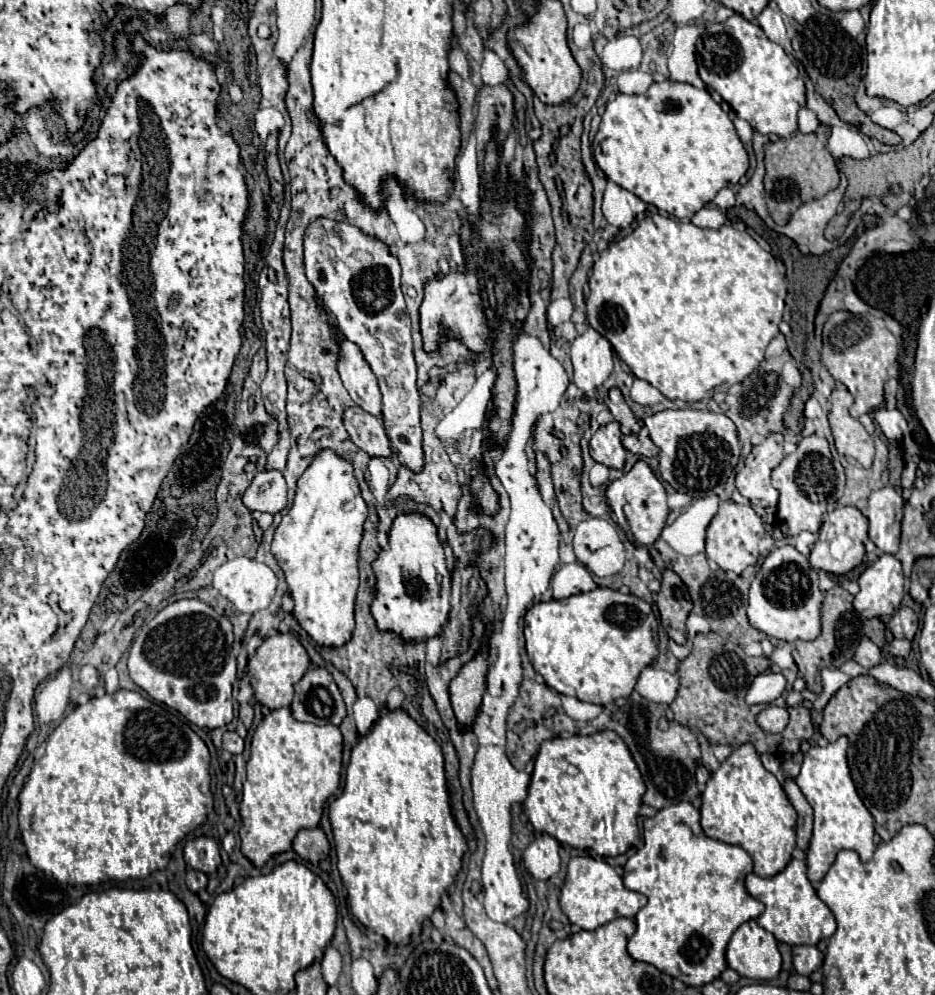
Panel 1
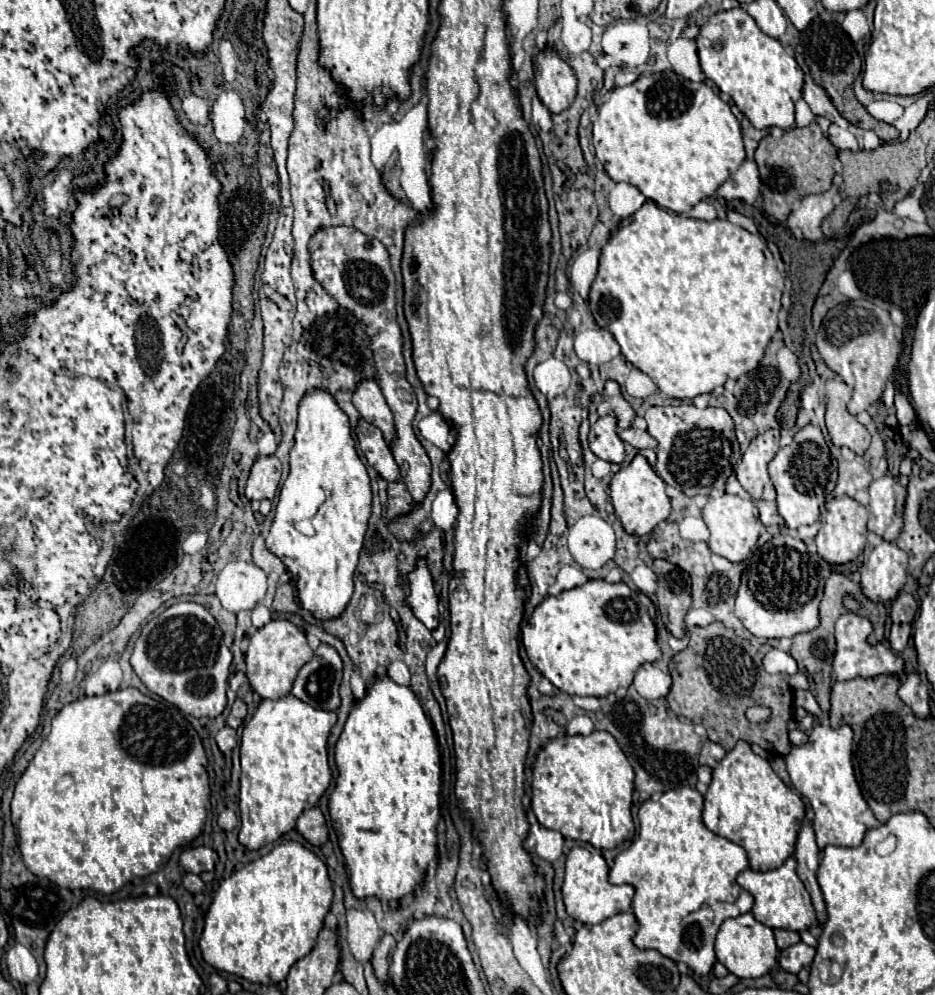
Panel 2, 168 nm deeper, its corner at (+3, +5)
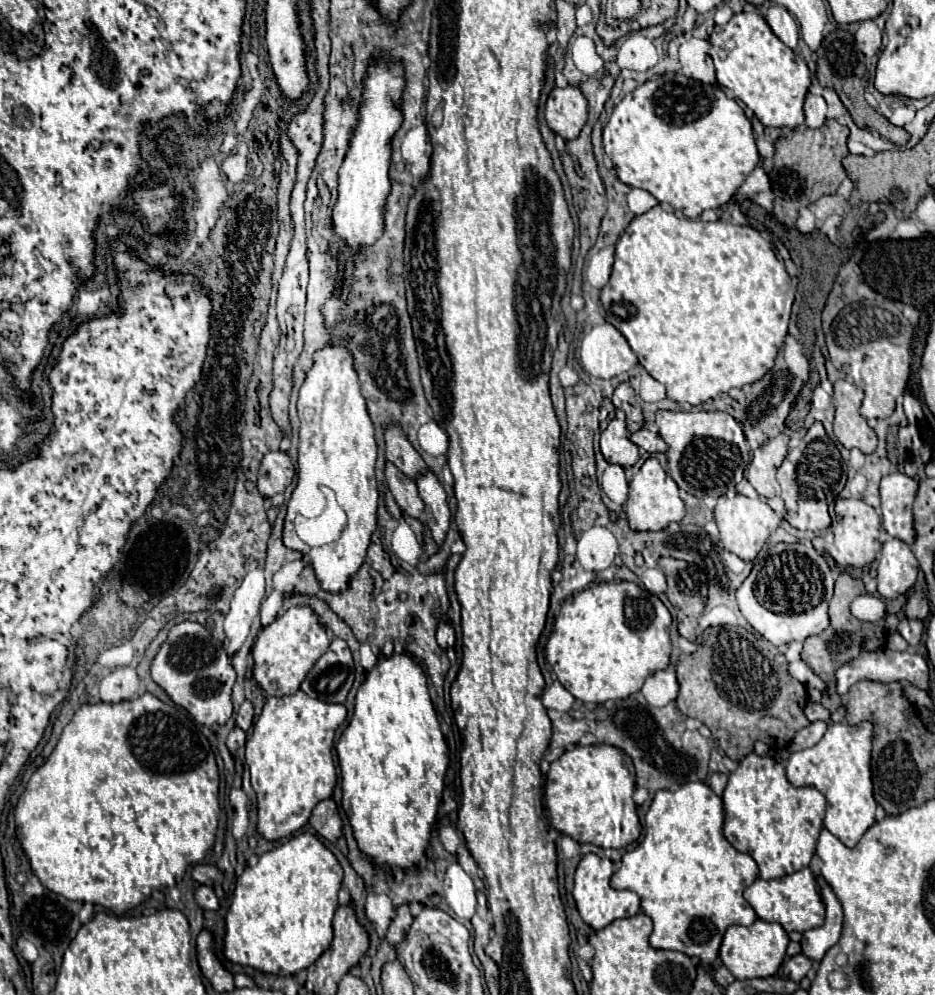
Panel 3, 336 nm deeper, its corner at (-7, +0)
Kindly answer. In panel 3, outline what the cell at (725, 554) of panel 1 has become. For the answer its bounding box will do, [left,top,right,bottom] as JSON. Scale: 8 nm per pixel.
[714,494,780,562]

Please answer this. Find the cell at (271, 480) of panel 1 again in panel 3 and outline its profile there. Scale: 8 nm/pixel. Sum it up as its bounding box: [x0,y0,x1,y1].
[258,452,294,498]

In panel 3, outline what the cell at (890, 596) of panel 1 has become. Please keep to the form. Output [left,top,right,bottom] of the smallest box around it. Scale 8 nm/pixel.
[878,540,918,600]

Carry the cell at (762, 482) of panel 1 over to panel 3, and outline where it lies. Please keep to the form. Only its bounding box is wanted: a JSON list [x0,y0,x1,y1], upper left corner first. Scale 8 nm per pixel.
[746,438,788,498]

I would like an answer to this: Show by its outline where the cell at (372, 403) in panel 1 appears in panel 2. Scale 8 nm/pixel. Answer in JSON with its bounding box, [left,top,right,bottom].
[352,381,396,445]

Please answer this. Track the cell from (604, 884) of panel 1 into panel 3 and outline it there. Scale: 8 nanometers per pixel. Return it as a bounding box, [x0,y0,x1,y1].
[574,854,640,928]

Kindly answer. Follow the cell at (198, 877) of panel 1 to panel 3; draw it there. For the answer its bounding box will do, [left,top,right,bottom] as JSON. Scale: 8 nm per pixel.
[194,886,218,910]

